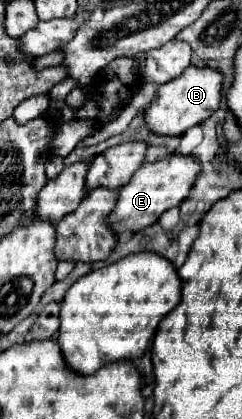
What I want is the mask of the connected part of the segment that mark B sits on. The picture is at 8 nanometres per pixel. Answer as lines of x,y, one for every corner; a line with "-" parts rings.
195,65
187,67
177,79
159,85
155,99
147,105
143,117
147,123
149,133
153,135
181,135
189,127
203,123
209,115
215,113
215,107
219,107
221,101
221,75
219,71
211,71
211,67
197,69

